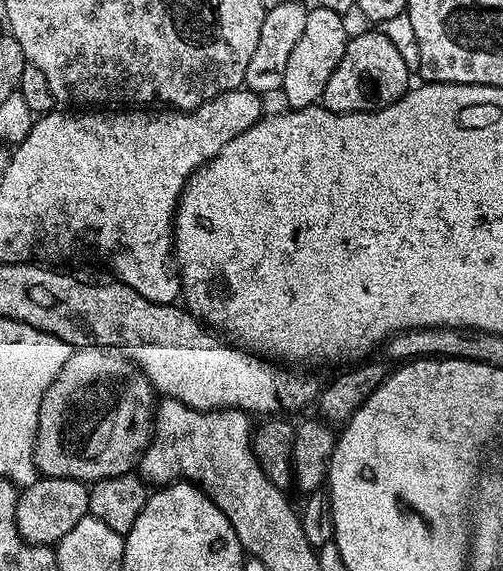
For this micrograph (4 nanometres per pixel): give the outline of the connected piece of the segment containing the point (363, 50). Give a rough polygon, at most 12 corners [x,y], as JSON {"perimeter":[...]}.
{"perimeter":[[380,29],[353,34],[322,106],[376,111],[410,72]]}

